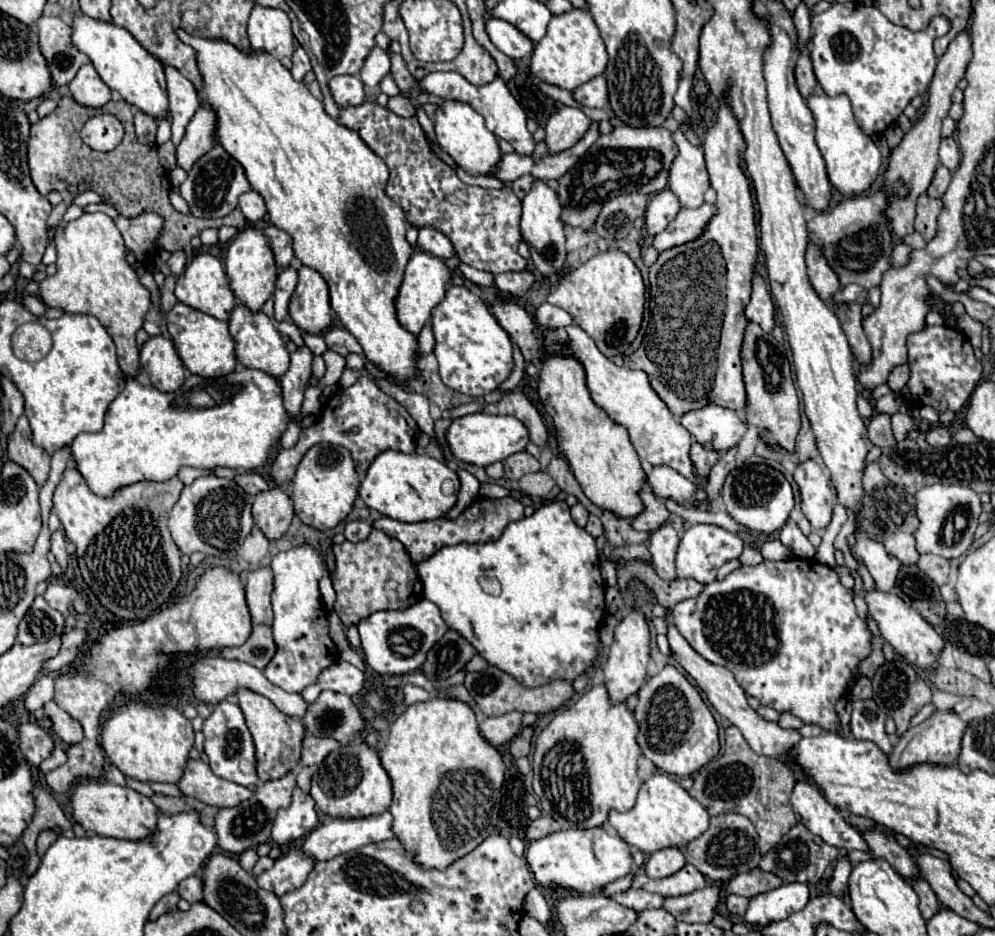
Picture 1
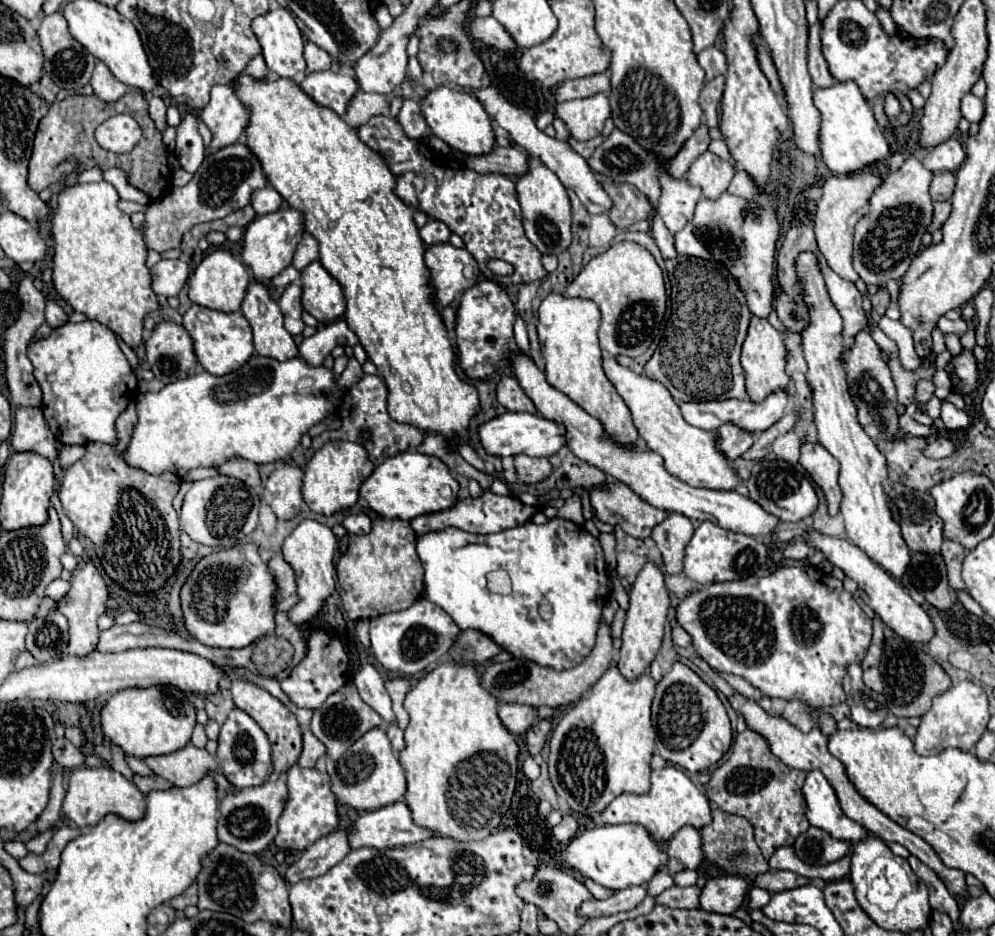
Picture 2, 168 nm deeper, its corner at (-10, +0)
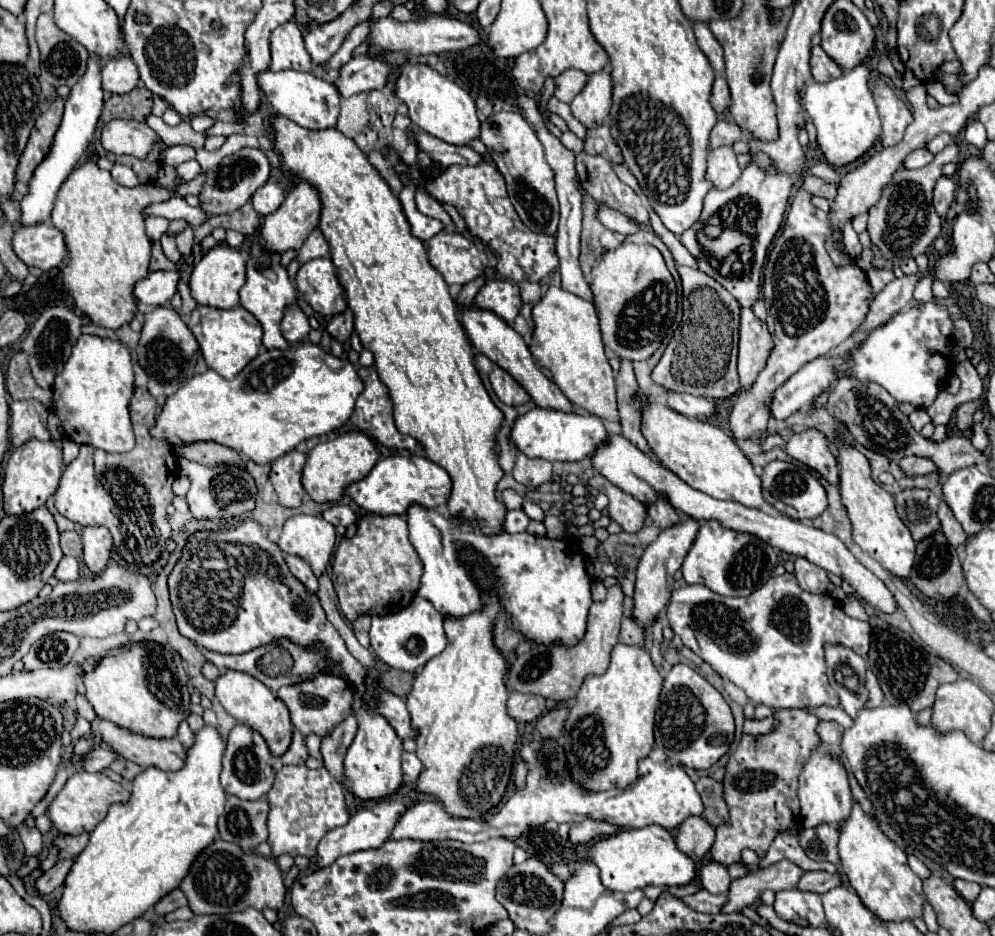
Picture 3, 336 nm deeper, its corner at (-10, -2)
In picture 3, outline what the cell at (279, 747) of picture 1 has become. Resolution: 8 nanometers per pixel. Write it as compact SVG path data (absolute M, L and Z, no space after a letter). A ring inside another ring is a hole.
M227 670L223 676L219 676L219 680L215 682L215 696L221 702L221 706L241 724L251 726L253 730L257 730L273 756L283 756L289 746L291 746L291 736L293 736L293 724L287 712L287 706L279 700L279 696L269 690L265 684L261 684L259 680L255 680L249 674L243 672L235 672L235 670Z

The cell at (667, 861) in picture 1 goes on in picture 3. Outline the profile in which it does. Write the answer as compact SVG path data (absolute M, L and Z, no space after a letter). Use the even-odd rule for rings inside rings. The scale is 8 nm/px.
M689 816L677 830L677 848L687 854L693 862L699 862L711 848L715 840L715 830L697 816Z

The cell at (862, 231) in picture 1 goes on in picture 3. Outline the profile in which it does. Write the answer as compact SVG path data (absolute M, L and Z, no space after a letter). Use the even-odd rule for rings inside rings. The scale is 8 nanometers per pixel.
M955 144L947 146L943 152L935 156L935 160L919 170L899 170L893 176L893 184L883 190L881 200L869 210L867 232L871 236L871 244L877 248L873 256L873 268L893 270L901 264L901 260L915 258L923 254L927 246L941 234L941 218L933 208L933 188L937 178L941 176L941 168L947 162L959 162L959 148Z

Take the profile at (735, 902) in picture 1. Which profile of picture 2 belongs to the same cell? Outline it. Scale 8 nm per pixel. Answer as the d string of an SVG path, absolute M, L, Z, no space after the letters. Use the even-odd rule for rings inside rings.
M753 886L751 892L749 892L749 906L751 908L763 908L763 906L767 906L769 898L771 898L771 894L767 890L763 890L759 886Z

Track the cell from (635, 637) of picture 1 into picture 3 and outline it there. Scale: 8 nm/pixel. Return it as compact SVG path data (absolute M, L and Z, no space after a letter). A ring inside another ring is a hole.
M687 518L685 522L681 522L677 526L661 530L657 540L651 542L647 546L647 550L643 552L639 566L637 566L637 582L635 582L635 596L633 596L633 620L641 628L649 628L657 620L659 610L663 610L665 604L669 602L671 592L673 592L673 576L681 568L683 558L695 540L697 530L699 530L697 520Z

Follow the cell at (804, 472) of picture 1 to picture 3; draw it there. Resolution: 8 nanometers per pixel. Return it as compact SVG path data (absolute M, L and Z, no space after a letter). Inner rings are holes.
M809 428L805 432L793 434L785 446L785 452L791 458L795 458L795 460L807 464L809 468L817 470L829 484L833 484L833 486L839 484L837 460L829 448L825 434L821 434L819 430Z

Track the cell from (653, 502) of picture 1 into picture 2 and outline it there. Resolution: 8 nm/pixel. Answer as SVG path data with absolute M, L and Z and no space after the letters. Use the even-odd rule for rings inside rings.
M601 484L591 488L591 506L601 522L620 526L637 539L651 536L653 526L665 520L667 512L643 502L625 484Z

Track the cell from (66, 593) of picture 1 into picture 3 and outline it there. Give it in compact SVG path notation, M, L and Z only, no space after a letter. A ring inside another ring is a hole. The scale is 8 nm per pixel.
M83 528L81 532L83 540L83 562L89 568L91 574L99 574L107 568L107 562L111 558L111 534L107 528Z

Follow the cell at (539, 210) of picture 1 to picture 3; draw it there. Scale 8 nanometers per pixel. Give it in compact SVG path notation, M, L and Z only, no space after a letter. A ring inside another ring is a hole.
M497 112L481 124L481 142L489 148L497 170L503 174L509 190L509 198L523 220L523 224L537 234L557 234L559 224L559 198L555 190L555 174L545 160L543 146L535 136L533 128L515 112Z

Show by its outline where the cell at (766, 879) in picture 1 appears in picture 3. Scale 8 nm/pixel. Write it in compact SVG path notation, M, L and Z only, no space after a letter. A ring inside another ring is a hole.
M805 872L797 882L799 890L809 890L817 894L823 894L835 886L841 886L841 876L827 872Z

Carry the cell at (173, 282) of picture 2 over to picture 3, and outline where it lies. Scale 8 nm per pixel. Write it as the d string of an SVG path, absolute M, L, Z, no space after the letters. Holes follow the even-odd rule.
M157 270L149 272L147 278L135 284L135 298L139 304L149 306L165 306L177 292L179 270Z

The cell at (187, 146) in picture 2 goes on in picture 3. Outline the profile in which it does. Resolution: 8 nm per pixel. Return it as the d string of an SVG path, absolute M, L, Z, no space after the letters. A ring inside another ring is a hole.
M179 144L179 146L173 146L173 148L167 148L165 154L163 154L163 162L177 168L179 164L187 162L187 160L193 160L195 158L195 148L187 146L187 144Z

